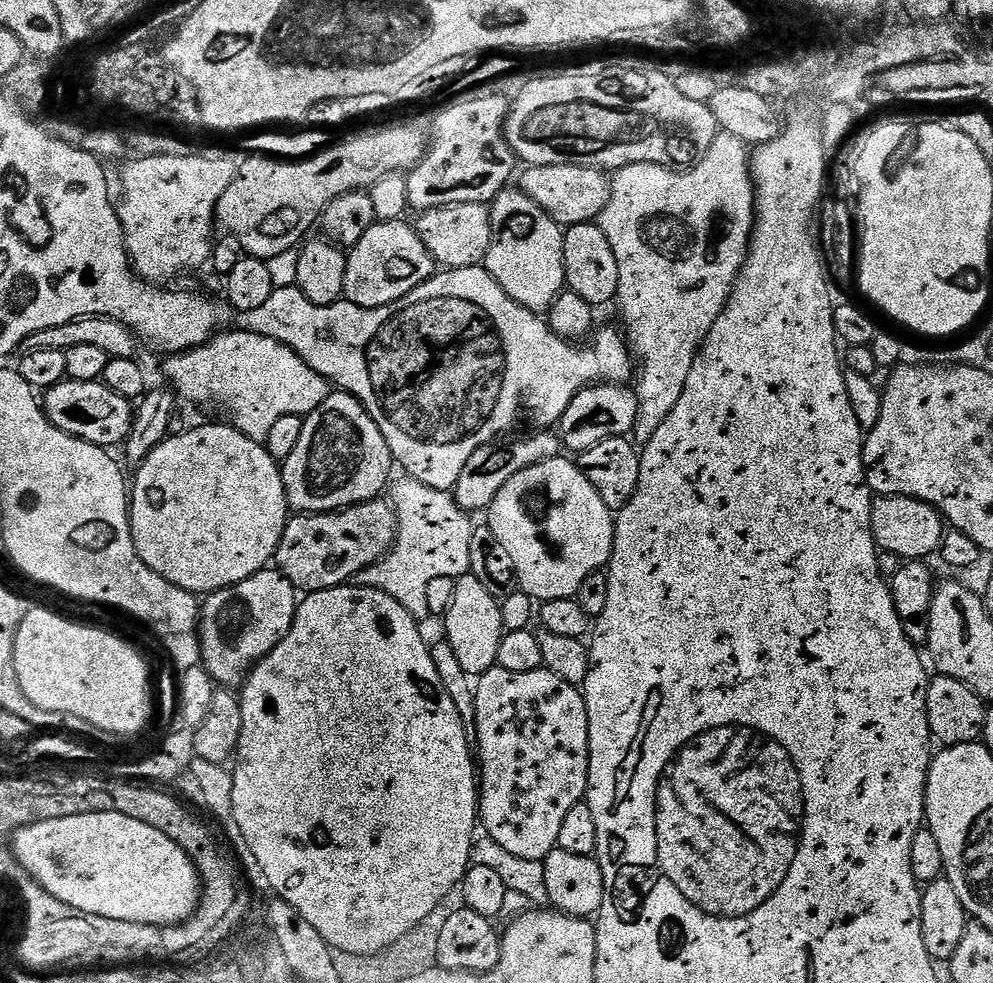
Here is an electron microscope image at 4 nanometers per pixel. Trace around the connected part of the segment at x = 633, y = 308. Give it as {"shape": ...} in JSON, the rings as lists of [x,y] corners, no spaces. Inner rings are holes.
{"shape":[[[717,131],[704,155],[687,170],[663,168],[657,164],[627,164],[624,168],[615,169],[610,183],[612,197],[598,217],[598,223],[602,234],[606,234],[610,246],[614,250],[614,258],[618,261],[616,300],[618,305],[620,304],[621,310],[628,312],[629,318],[632,319],[622,324],[630,351],[638,361],[638,380],[640,376],[640,385],[635,385],[634,388],[638,402],[638,418],[634,422],[631,435],[637,445],[643,446],[650,442],[650,438],[654,438],[658,426],[662,426],[662,422],[666,422],[666,418],[670,418],[670,410],[674,410],[674,406],[678,406],[678,398],[682,398],[682,390],[686,386],[686,377],[690,375],[690,366],[694,366],[694,358],[699,354],[700,347],[704,345],[704,340],[710,334],[714,322],[718,322],[722,310],[728,305],[732,287],[736,285],[736,279],[740,277],[740,268],[748,256],[748,242],[752,238],[752,225],[756,222],[756,190],[752,186],[750,148],[749,145],[742,142],[742,138],[734,138],[734,134],[729,132]]]}

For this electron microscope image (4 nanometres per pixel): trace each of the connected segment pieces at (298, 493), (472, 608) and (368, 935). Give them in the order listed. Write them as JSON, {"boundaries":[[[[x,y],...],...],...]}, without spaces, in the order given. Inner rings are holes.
{"boundaries":[[[[333,391],[309,416],[290,458],[282,462],[288,507],[296,514],[338,512],[367,500],[375,500],[393,479],[394,461],[382,430],[349,392]]],[[[474,575],[461,576],[453,586],[452,605],[442,617],[446,642],[458,658],[458,666],[466,670],[470,678],[479,678],[497,667],[498,646],[502,646],[505,630],[502,626],[500,600]]],[[[341,586],[327,588],[321,592],[309,592],[296,605],[296,617],[290,626],[290,634],[286,634],[286,638],[282,638],[282,642],[278,642],[278,646],[274,646],[274,650],[270,650],[270,654],[263,656],[254,665],[251,672],[248,673],[248,679],[244,681],[238,692],[242,706],[242,734],[234,757],[236,768],[234,767],[232,772],[231,819],[236,820],[236,828],[240,831],[245,846],[252,851],[257,866],[264,871],[269,886],[276,891],[273,893],[279,899],[290,902],[290,906],[294,906],[294,910],[298,910],[298,914],[302,914],[302,918],[306,918],[306,922],[310,922],[310,926],[314,926],[314,930],[318,930],[318,934],[322,934],[322,938],[328,936],[328,940],[332,940],[332,944],[340,944],[340,948],[348,948],[348,952],[364,952],[364,948],[380,948],[380,944],[388,944],[388,940],[396,940],[396,936],[400,936],[400,932],[404,932],[404,928],[408,928],[408,924],[416,924],[416,920],[420,920],[420,916],[424,916],[424,913],[436,904],[436,900],[440,899],[440,896],[452,887],[464,867],[468,864],[471,865],[474,860],[472,857],[472,835],[475,834],[476,828],[478,832],[478,768],[474,763],[474,748],[470,743],[469,729],[464,727],[462,718],[458,714],[458,706],[454,706],[454,698],[450,698],[450,694],[444,692],[442,678],[438,678],[434,658],[429,645],[427,643],[424,645],[424,636],[420,633],[420,628],[421,625],[402,605],[394,602],[394,598],[390,598],[390,594],[377,588]]]]}

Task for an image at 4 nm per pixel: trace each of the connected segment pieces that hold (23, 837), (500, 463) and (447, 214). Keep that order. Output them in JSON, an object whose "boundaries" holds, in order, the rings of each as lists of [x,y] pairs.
{"boundaries":[[[[87,812],[77,816],[50,818],[49,820],[39,820],[36,824],[27,824],[24,828],[15,829],[14,835],[10,840],[10,852],[11,855],[16,855],[13,856],[15,863],[25,867],[54,899],[74,910],[82,910],[86,914],[98,914],[102,918],[118,919],[122,923],[144,923],[147,926],[153,926],[153,924],[176,926],[172,924],[180,924],[183,920],[184,923],[191,921],[193,914],[196,913],[196,907],[200,904],[200,893],[202,891],[200,873],[197,872],[194,862],[186,854],[186,850],[182,850],[182,846],[178,846],[170,838],[166,838],[166,834],[162,830],[158,830],[154,826],[146,826],[146,822],[138,822],[138,818],[126,818],[126,814],[121,812],[99,812],[98,814]]],[[[536,430],[532,436],[524,436],[521,440],[512,440],[509,444],[504,442],[491,442],[484,444],[474,454],[470,454],[470,462],[462,466],[462,478],[458,478],[454,495],[458,506],[469,514],[476,514],[476,511],[487,510],[494,502],[498,490],[518,474],[518,470],[526,470],[538,462],[555,460],[561,455],[562,445],[560,437],[552,430]]],[[[451,204],[426,210],[415,217],[414,227],[426,250],[445,269],[483,265],[492,245],[492,214],[487,204]]]]}

